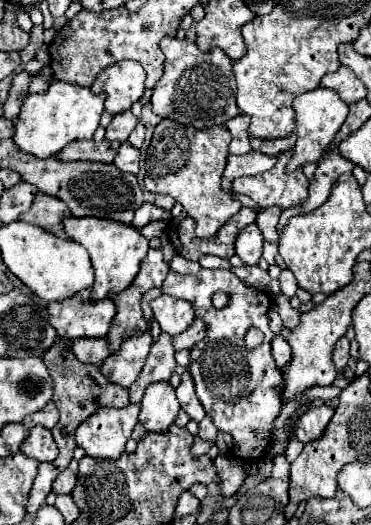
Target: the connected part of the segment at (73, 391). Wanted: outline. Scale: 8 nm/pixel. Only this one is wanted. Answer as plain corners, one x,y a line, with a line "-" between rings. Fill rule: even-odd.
56,339
54,345
44,353
44,363
54,379
54,395
52,401
56,403
58,411
60,411
60,419
56,423
56,427
52,429
52,435
58,443
58,457
56,457
56,465
60,469
66,469
72,453
76,449
76,439
74,439
74,431
76,427
90,417
96,409
108,405
108,407
126,407
128,401
128,391
122,389
120,385
112,385
112,381
108,381
108,377
104,377
100,373
100,369
96,365
86,365
80,363
76,359
76,355
72,355
72,343
66,339

